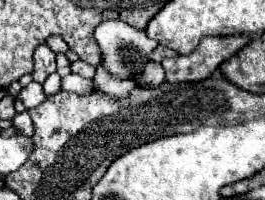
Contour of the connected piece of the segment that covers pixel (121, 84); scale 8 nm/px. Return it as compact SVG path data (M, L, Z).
M104 66L96 68L96 76L92 78L92 82L98 90L102 90L104 94L110 94L110 96L128 96L130 90L136 86L134 78L128 78L128 80L116 78Z

